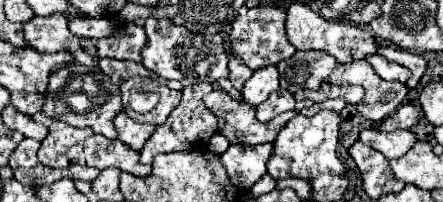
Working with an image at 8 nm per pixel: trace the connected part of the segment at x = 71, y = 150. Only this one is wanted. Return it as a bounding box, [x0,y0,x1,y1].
[32,111,94,167]

